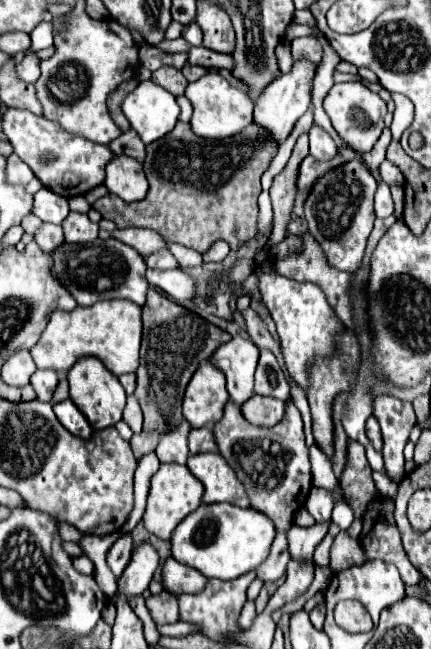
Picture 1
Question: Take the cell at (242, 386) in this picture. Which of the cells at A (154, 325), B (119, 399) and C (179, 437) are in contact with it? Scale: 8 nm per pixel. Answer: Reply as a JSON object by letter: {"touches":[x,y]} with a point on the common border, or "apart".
{"A":{"touches":[218,347]},"B":"apart","C":"apart"}

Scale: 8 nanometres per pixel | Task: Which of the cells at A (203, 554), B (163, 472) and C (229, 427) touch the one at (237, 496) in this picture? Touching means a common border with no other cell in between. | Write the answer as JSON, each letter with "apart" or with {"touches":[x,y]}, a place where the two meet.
{"A":{"touches":[227,503]},"B":{"touches":[197,479]},"C":{"touches":[236,477]}}

